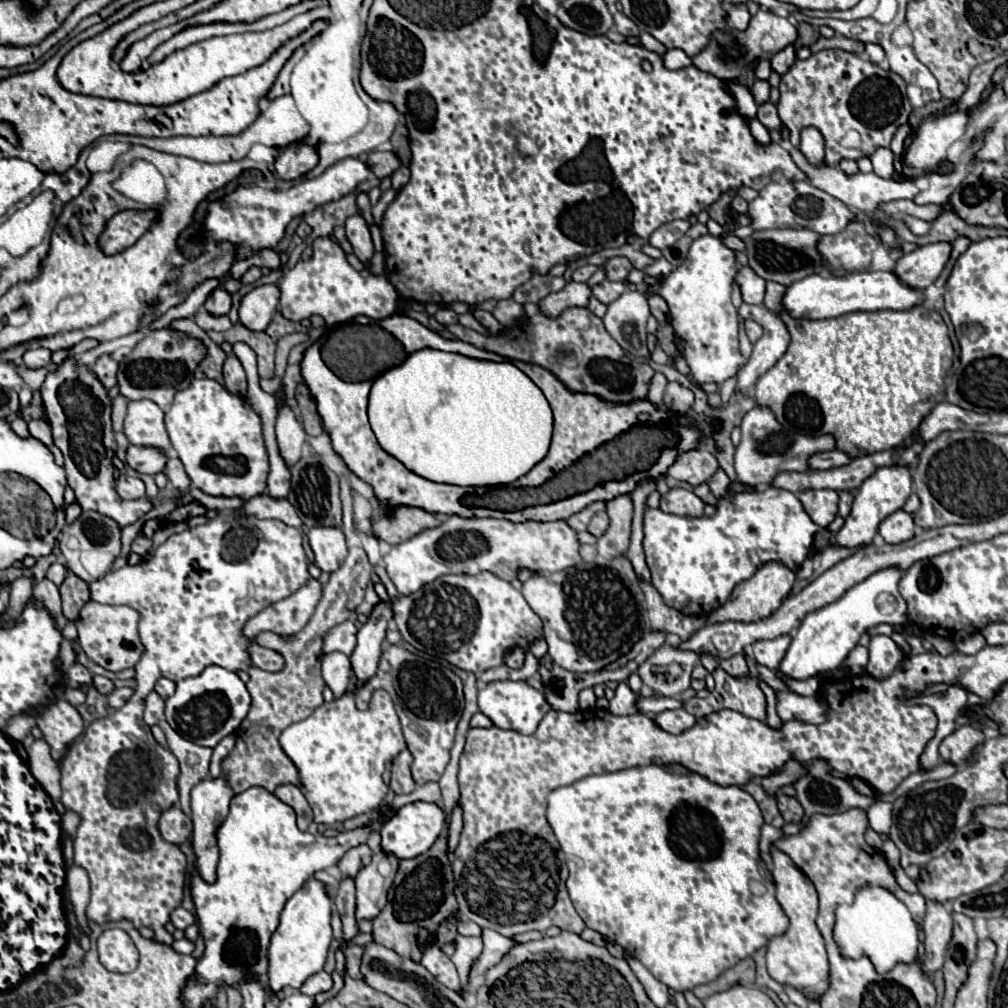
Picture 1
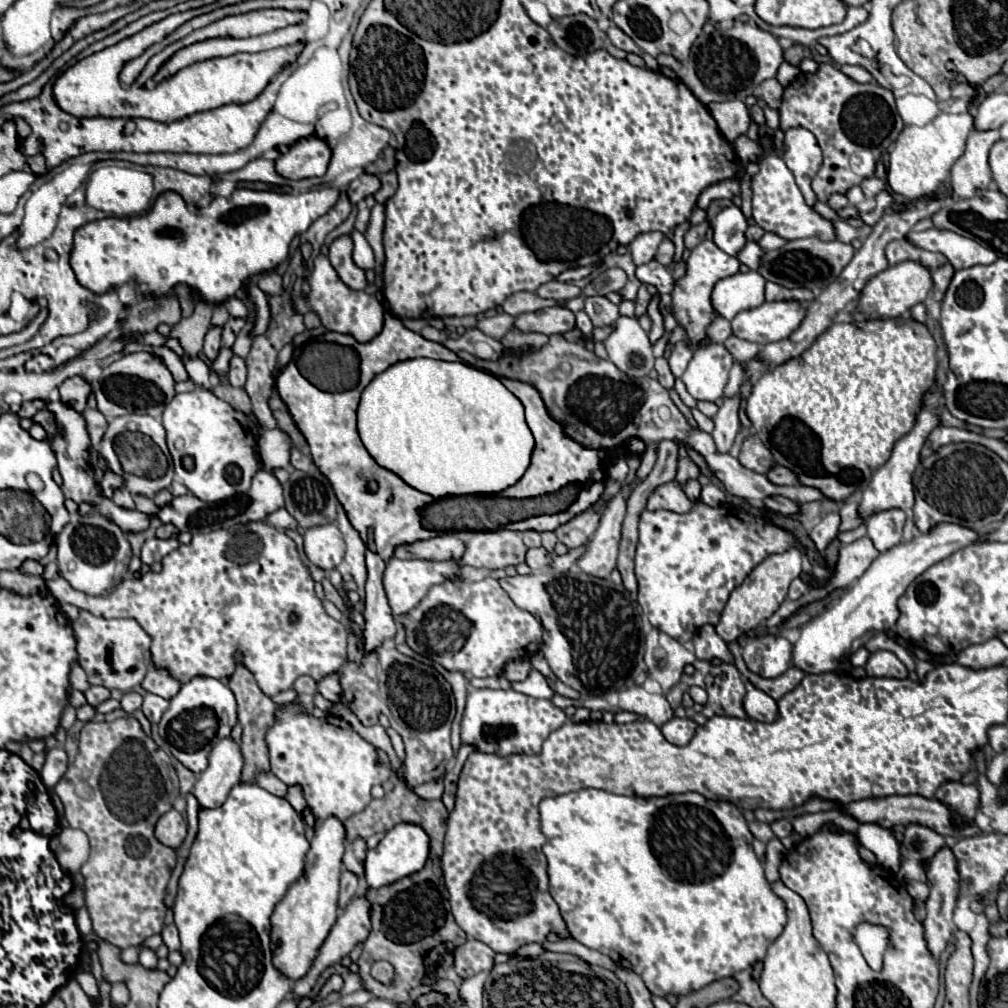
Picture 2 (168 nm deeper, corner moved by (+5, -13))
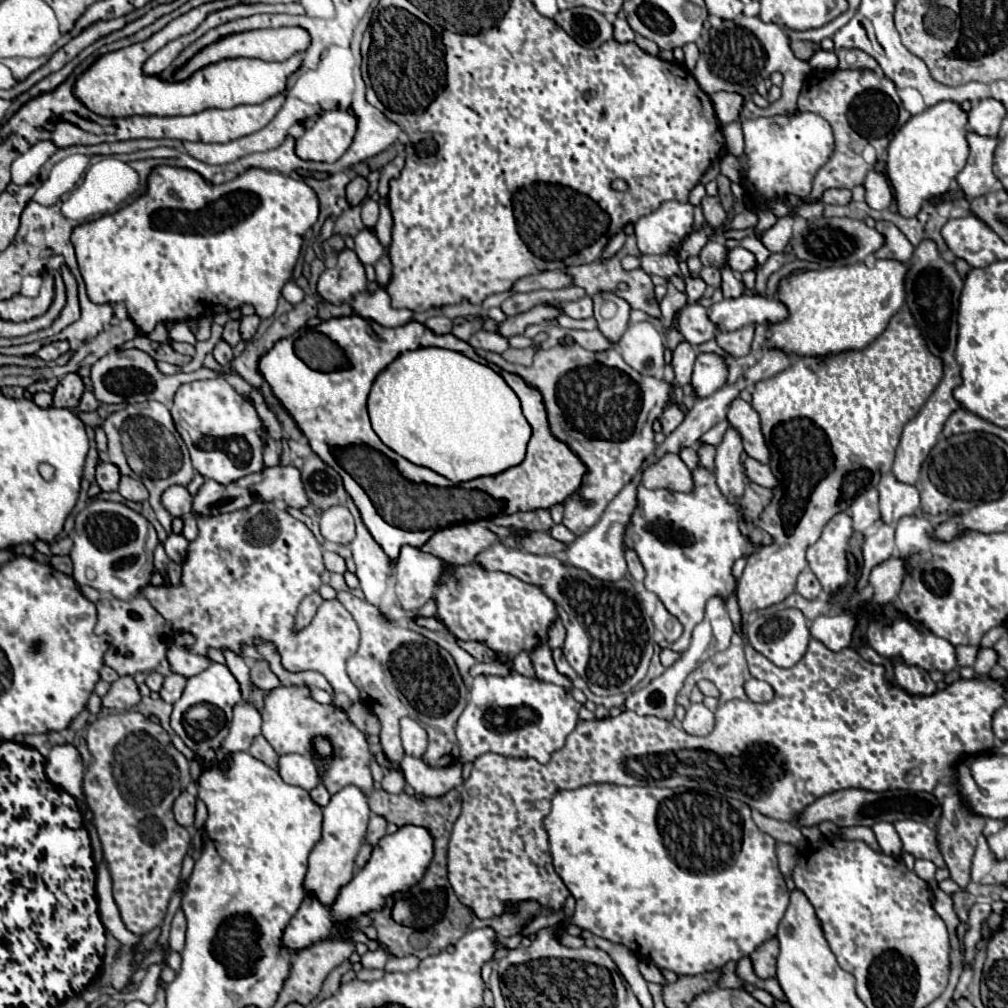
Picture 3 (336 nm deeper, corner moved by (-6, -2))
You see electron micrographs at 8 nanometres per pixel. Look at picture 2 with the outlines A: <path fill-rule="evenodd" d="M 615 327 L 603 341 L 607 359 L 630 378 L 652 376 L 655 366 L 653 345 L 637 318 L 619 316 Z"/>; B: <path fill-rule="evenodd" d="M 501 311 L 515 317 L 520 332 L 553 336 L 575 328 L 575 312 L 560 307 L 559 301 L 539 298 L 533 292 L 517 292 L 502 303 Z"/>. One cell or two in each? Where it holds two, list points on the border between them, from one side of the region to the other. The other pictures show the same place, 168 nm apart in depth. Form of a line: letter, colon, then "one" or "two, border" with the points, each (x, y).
A: one
B: two, border (558, 305), (520, 313), (515, 317)

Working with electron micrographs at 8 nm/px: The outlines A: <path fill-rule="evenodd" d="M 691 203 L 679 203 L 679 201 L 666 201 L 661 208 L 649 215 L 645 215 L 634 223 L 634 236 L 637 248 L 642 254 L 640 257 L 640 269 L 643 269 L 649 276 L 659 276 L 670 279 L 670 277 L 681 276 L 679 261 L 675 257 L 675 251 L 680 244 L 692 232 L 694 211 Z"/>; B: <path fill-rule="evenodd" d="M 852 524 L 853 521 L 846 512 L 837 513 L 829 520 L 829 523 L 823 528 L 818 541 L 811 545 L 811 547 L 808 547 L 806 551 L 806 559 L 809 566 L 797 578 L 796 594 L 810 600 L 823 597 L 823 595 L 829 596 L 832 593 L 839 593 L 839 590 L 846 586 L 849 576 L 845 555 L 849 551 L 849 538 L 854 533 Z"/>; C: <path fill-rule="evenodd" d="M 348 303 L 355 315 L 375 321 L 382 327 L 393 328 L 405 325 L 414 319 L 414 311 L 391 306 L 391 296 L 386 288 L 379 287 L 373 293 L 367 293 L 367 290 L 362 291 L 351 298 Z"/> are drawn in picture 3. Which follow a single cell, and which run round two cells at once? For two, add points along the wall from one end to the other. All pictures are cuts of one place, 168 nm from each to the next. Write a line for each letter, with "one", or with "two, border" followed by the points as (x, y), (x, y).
A: two, border (674, 253), (658, 254), (642, 255)
B: two, border (808, 568), (818, 581), (823, 594)
C: one

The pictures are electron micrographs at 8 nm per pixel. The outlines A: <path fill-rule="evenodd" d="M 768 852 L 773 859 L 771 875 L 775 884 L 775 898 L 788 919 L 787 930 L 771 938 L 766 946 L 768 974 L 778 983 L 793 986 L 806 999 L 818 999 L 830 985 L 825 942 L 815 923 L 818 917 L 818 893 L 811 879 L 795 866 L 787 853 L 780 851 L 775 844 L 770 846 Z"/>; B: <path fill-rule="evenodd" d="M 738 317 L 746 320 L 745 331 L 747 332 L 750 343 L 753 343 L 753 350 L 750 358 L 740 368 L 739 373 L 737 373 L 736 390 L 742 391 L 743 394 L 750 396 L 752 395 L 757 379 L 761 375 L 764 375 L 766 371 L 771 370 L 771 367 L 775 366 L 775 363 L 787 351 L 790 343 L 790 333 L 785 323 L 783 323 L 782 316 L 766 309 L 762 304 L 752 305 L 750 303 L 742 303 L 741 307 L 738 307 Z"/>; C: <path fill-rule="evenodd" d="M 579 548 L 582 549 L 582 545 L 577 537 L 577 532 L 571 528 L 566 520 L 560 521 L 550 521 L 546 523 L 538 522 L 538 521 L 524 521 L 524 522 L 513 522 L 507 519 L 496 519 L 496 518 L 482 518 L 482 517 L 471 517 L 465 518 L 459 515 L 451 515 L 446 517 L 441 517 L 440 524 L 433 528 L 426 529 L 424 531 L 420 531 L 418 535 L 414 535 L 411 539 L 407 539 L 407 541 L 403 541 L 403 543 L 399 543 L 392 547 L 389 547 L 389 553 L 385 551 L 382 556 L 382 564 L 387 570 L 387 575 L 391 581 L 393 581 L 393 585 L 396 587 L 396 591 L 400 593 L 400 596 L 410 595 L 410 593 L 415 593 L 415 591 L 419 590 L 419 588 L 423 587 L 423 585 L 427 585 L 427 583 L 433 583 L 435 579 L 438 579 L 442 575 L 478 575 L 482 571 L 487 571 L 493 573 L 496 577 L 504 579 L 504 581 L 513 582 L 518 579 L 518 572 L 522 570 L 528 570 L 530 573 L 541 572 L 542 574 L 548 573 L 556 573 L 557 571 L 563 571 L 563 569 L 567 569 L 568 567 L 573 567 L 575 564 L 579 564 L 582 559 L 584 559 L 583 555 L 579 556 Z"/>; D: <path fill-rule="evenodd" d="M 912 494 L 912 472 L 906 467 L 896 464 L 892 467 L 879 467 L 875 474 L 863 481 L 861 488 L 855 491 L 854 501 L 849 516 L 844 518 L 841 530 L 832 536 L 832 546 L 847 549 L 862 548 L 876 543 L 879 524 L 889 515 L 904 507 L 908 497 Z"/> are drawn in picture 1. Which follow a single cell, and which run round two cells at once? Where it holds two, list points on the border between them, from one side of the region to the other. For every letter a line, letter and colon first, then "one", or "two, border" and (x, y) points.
A: one
B: two, border (746, 320), (754, 320), (762, 329), (762, 334), (754, 344)
C: one
D: one

